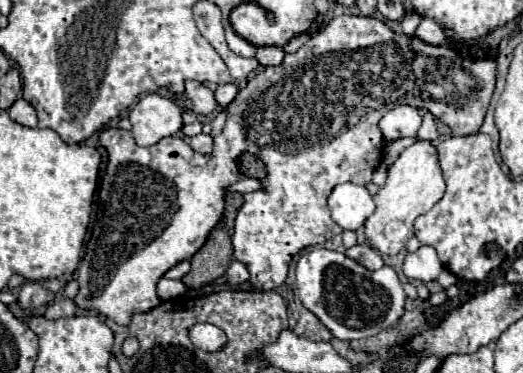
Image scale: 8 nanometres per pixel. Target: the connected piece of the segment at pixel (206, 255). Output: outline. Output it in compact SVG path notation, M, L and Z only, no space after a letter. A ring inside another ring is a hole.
M229 192L227 194L227 208L225 216L221 222L215 226L211 236L207 238L205 246L191 258L191 272L183 278L183 282L189 288L201 288L215 278L223 276L233 260L233 246L231 246L231 236L233 236L233 226L235 226L235 216L243 204L243 194L239 192Z

